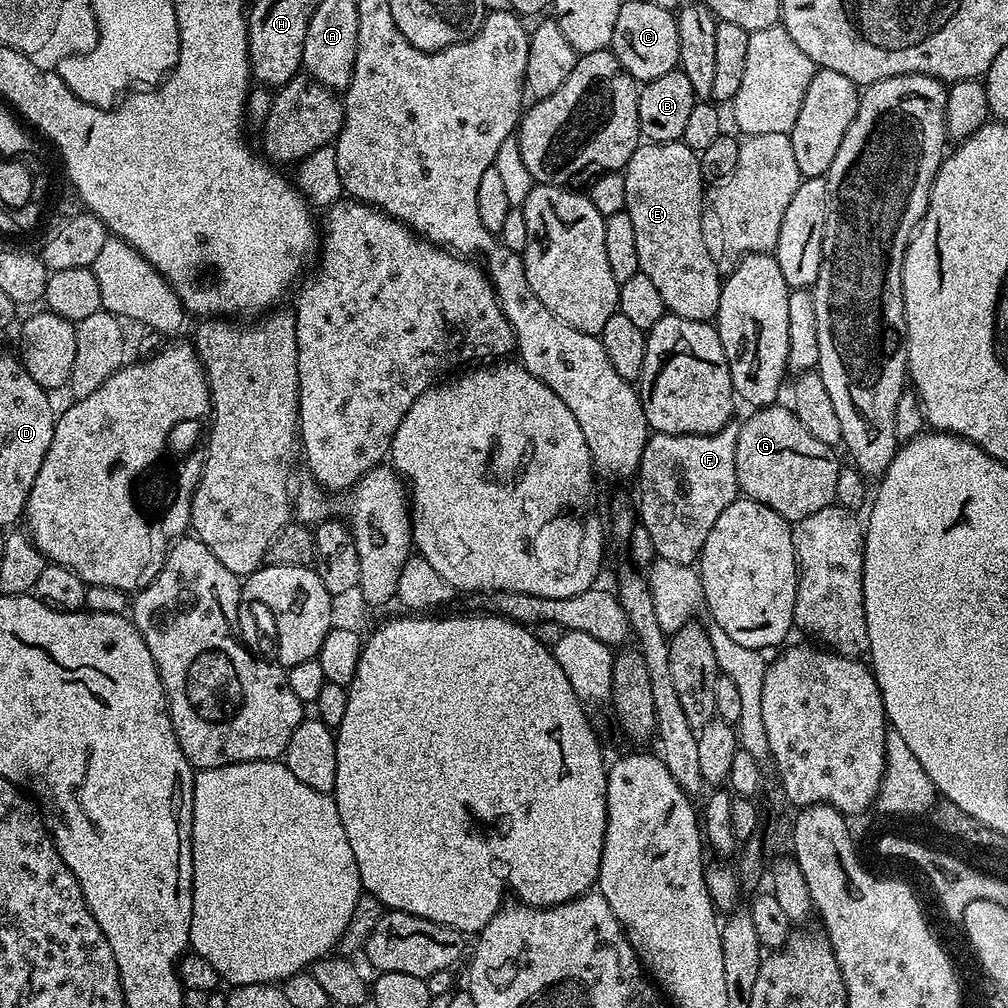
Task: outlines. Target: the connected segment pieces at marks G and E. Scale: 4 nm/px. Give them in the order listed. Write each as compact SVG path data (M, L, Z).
M780 407L757 408L748 421L740 424L736 483L747 499L770 506L770 510L782 514L789 522L797 522L834 504L842 461L836 457L833 445L818 442L798 422L791 407Z
M644 142L634 150L630 162L622 171L626 182L624 211L630 214L630 222L634 225L640 271L646 274L646 278L654 281L658 294L662 294L665 309L671 315L705 322L715 321L720 301L722 271L720 272L719 266L712 261L713 249L706 246L706 238L702 232L706 181L700 173L697 153L681 142L671 144Z

